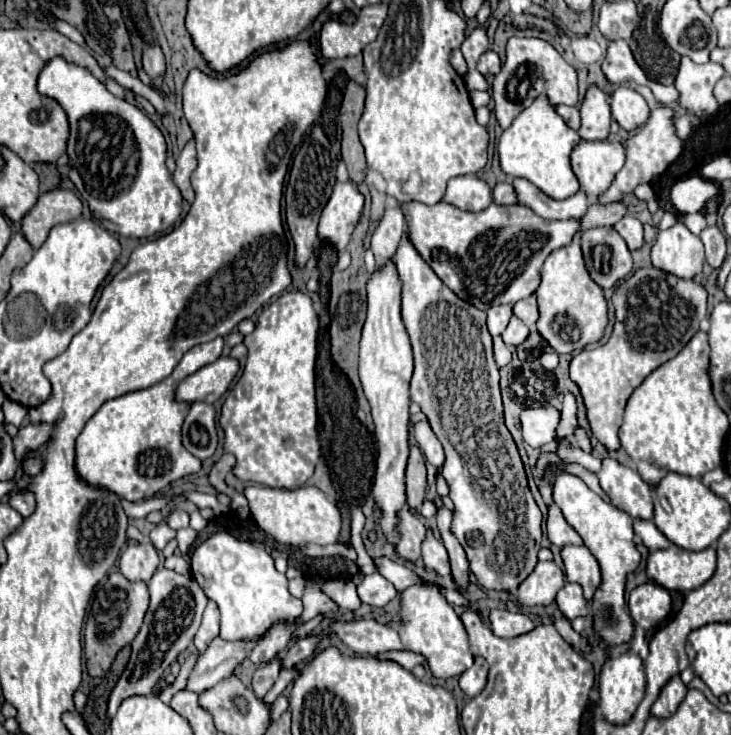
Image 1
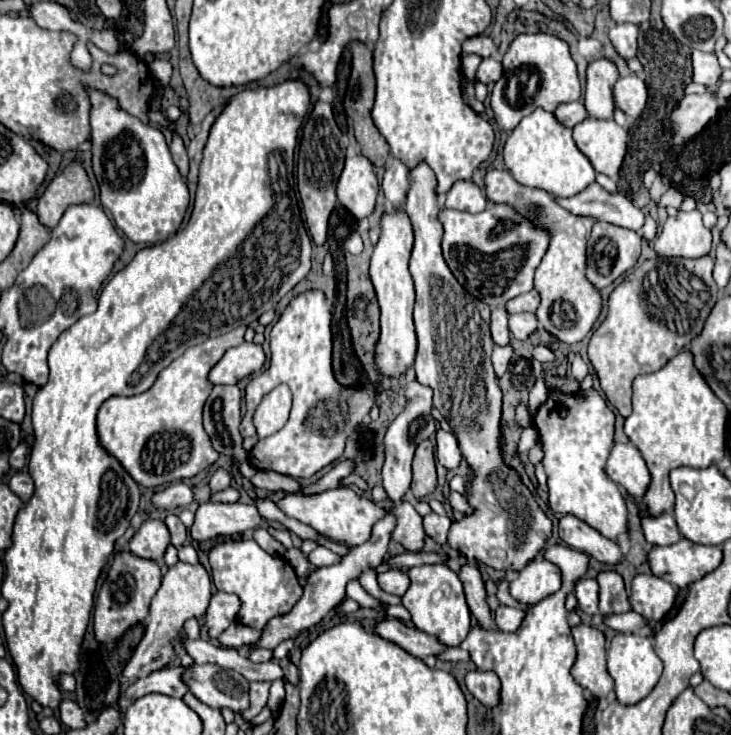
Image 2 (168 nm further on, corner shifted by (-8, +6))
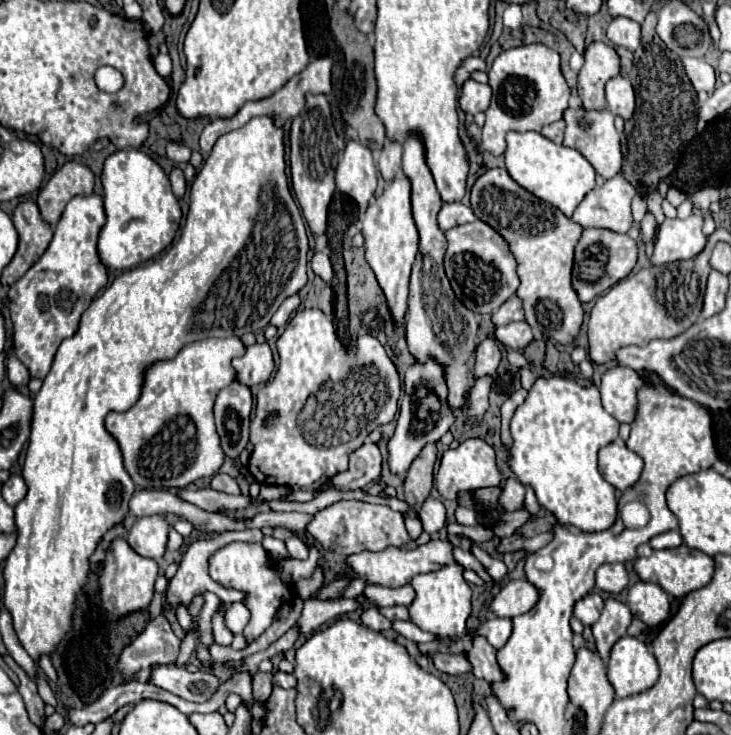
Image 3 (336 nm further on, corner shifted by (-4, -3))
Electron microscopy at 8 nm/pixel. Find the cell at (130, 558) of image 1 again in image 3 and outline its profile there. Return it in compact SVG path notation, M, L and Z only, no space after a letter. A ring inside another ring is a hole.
M165 516L139 518L129 530L127 542L139 556L159 560L165 554L167 530L169 530L169 524Z

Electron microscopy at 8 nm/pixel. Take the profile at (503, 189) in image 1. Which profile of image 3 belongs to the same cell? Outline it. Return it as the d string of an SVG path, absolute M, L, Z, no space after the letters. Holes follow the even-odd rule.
M505 168L487 170L477 178L471 188L471 208L479 220L491 224L509 242L519 262L517 274L521 286L517 296L523 300L527 324L557 344L575 344L583 324L583 306L571 284L571 270L581 226L571 224L561 210L515 184Z

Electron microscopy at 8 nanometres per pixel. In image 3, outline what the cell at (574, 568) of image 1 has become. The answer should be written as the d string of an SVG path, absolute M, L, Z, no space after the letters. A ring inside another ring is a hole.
M607 598L605 608L601 612L601 618L593 624L593 636L595 636L597 652L605 662L609 658L611 646L627 632L629 624L631 624L629 608L615 598Z

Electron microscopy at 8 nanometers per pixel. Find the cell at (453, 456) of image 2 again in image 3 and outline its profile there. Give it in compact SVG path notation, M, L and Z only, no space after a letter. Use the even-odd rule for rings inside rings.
M465 440L459 444L459 448L455 450L445 450L441 456L441 464L439 470L435 474L435 486L439 490L439 494L443 498L455 500L459 490L473 490L473 488L481 488L481 486L499 486L501 484L501 472L495 464L495 452L489 444L485 444L483 440Z

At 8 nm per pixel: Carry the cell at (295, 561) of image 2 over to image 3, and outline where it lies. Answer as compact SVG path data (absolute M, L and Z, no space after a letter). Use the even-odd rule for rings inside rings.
M265 536L265 538L263 538L263 548L265 548L271 556L275 556L279 562L283 562L283 560L289 558L287 548L285 548L285 542L281 542L281 540L273 538L273 536Z

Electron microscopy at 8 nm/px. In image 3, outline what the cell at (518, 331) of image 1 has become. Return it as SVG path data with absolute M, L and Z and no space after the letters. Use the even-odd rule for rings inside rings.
M511 322L507 326L499 326L495 330L495 338L511 350L523 350L533 340L533 332L527 322Z

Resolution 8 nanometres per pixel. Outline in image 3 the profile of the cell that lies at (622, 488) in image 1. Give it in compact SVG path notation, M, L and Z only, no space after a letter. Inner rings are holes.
M611 442L599 450L601 476L621 492L637 484L641 470L643 470L641 456L631 452L627 446Z

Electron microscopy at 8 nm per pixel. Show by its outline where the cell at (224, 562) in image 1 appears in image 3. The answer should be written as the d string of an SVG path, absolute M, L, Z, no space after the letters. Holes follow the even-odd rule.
M233 542L221 550L217 550L209 560L209 574L215 582L219 582L223 588L239 590L245 594L243 604L251 612L251 620L247 628L243 630L245 638L253 642L257 636L261 636L273 622L273 616L281 610L281 606L293 598L291 584L283 582L279 576L277 566L267 566L269 556L263 550L261 544L247 544L247 542Z

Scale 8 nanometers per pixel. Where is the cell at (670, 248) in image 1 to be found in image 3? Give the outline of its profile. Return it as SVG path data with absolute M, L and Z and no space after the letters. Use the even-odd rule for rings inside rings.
M691 214L685 220L679 218L665 220L657 228L657 240L651 262L655 266L661 266L677 260L695 258L707 244L701 226L703 226L703 218L697 214Z

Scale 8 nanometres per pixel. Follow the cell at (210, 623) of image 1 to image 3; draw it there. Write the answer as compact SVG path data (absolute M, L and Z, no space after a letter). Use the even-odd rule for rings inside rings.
M233 602L229 604L229 608L223 612L223 618L225 618L225 626L233 632L233 634L241 634L243 628L247 626L249 622L249 612L245 608L243 602Z

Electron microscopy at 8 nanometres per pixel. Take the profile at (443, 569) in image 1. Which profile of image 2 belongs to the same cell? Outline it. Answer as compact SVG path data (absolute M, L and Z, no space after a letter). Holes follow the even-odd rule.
M429 513L423 517L423 527L425 527L425 533L435 539L437 543L445 543L447 539L447 533L449 533L449 525L451 525L451 519L449 517L441 517L437 513Z

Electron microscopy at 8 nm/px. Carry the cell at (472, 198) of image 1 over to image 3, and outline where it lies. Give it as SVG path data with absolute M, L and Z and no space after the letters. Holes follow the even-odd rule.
M451 202L451 204L443 204L441 212L439 212L439 228L447 230L451 226L459 226L459 224L467 224L467 222L475 222L477 216L473 214L473 210L461 202Z

